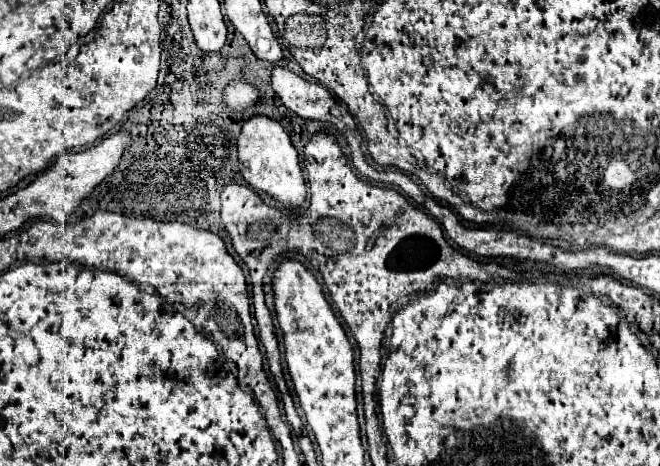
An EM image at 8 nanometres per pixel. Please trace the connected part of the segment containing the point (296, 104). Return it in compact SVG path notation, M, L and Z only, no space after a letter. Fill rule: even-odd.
M275 66L273 68L273 90L277 92L277 96L281 98L281 102L291 110L295 112L297 116L305 118L305 120L317 120L317 122L323 122L323 124L329 124L333 126L335 130L338 130L345 138L348 145L351 147L350 159L356 170L359 170L365 178L369 180L375 180L375 182L381 182L381 184L391 184L391 186L399 186L409 198L413 198L417 204L419 204L419 192L421 188L403 172L377 172L373 170L373 167L369 165L361 149L361 138L357 133L358 127L355 128L355 122L351 118L351 114L347 112L345 106L341 106L325 86L317 84L317 82L309 82L309 80L303 80L301 76L281 68L281 66Z

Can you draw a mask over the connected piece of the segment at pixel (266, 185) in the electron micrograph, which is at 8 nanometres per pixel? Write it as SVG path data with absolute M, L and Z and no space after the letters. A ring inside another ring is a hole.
M253 116L243 124L241 136L237 140L239 148L239 172L247 186L253 190L267 192L279 200L287 210L299 210L307 198L307 186L303 180L297 150L293 148L289 134L267 116Z

